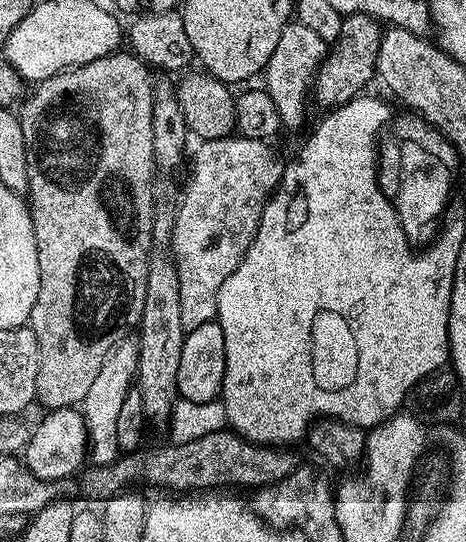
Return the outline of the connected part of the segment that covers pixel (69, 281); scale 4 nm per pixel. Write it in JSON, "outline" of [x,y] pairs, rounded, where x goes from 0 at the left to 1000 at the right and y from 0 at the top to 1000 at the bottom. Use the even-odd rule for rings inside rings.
{"outline":[[[245,98],[212,105],[193,116],[131,131],[107,146],[86,148],[79,161],[43,192],[41,218],[49,253],[58,268],[58,334],[62,351],[58,373],[75,423],[75,459],[84,467],[84,548],[62,579],[60,601],[69,603],[84,629],[84,696],[79,697],[82,745],[90,744],[105,758],[137,751],[163,753],[187,732],[195,708],[212,690],[221,666],[234,657],[242,638],[279,616],[277,603],[292,605],[309,566],[315,541],[315,507],[324,465],[330,461],[326,415],[333,373],[333,310],[328,304],[328,149],[322,125],[283,98]]]}

